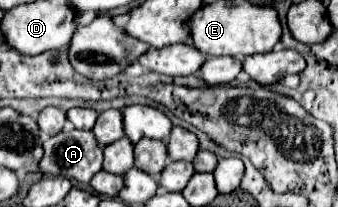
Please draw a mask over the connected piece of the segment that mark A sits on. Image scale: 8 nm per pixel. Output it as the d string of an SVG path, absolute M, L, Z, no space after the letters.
M63 130L57 136L51 136L43 142L45 156L41 160L41 172L51 176L67 176L69 180L77 180L83 184L89 184L89 180L101 170L103 164L103 148L95 140L93 132L87 130Z

